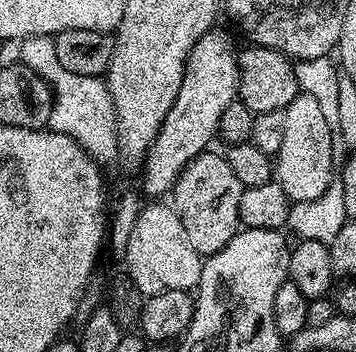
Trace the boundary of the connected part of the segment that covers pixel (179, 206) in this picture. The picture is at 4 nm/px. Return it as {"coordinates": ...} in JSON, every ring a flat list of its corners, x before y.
{"coordinates":[[205,150,192,158,175,181,172,189,172,207,184,226,184,234,188,234,188,242,192,242,192,250,205,258,224,250,228,242,240,231,240,194,242,183,240,178,228,166,225,155]]}

